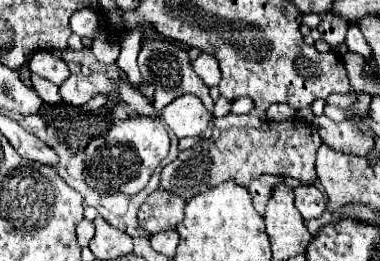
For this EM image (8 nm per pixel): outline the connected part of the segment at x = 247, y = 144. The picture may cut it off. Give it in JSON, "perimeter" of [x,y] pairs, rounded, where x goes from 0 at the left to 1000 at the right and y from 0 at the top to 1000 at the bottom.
{"perimeter":[[[755,460],[755,467],[692,467],[687,490],[603,490],[582,506],[576,536],[534,536],[508,567],[471,582],[471,598],[424,651],[418,720],[461,751],[497,766],[550,720],[613,690],[618,705],[650,713],[655,690],[687,667],[739,667],[829,697],[829,590],[850,552],[834,490],[813,467]]]}

